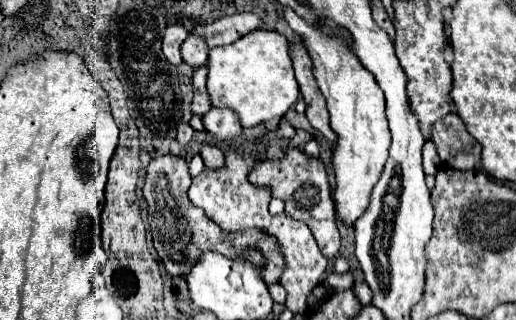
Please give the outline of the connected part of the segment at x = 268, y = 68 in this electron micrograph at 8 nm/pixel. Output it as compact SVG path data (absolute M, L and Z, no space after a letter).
M252 30L228 46L212 48L208 70L212 106L236 110L242 126L246 128L272 118L282 118L300 96L290 60L290 42L276 30Z

